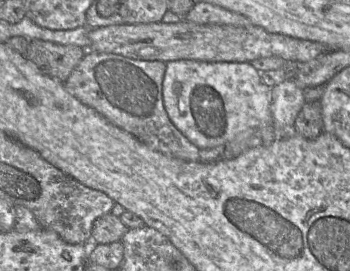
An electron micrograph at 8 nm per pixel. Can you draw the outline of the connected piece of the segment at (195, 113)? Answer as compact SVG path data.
M166 62L162 94L166 112L172 123L200 150L225 145L240 133L272 124L272 89L263 83L260 71L254 68L251 62Z

